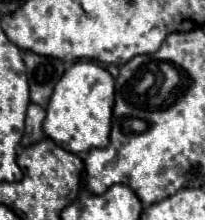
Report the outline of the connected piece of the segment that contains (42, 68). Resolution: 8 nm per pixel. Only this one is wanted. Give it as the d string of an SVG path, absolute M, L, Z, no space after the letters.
M27 51L23 55L23 61L27 65L27 77L29 77L29 87L31 87L31 101L45 107L49 103L49 97L65 73L65 65L59 59L53 57L43 57L37 53Z

